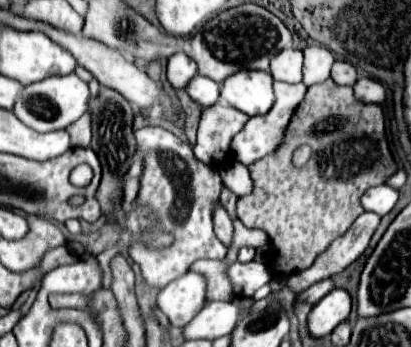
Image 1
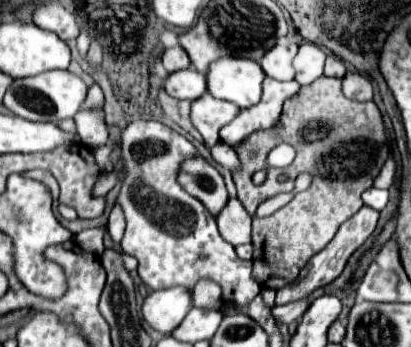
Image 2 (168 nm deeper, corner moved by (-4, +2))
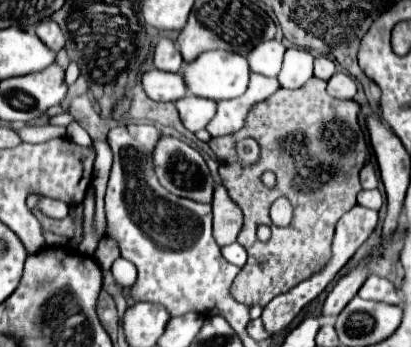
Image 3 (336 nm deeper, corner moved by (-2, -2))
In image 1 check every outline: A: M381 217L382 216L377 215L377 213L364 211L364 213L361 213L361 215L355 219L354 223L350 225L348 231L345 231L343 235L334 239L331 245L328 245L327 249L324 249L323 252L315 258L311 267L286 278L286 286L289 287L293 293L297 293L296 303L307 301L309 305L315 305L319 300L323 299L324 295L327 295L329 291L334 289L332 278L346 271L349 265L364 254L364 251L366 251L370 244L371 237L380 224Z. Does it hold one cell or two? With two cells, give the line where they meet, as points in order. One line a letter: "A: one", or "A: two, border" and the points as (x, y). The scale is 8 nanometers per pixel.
A: two, border (331, 278), (323, 278), (297, 294)

